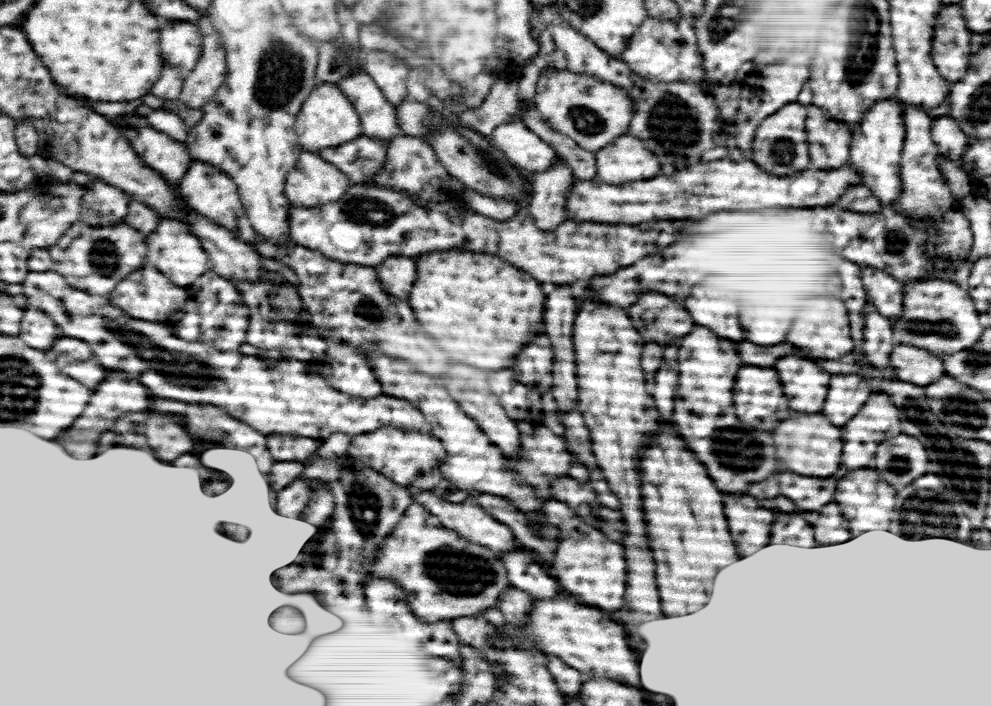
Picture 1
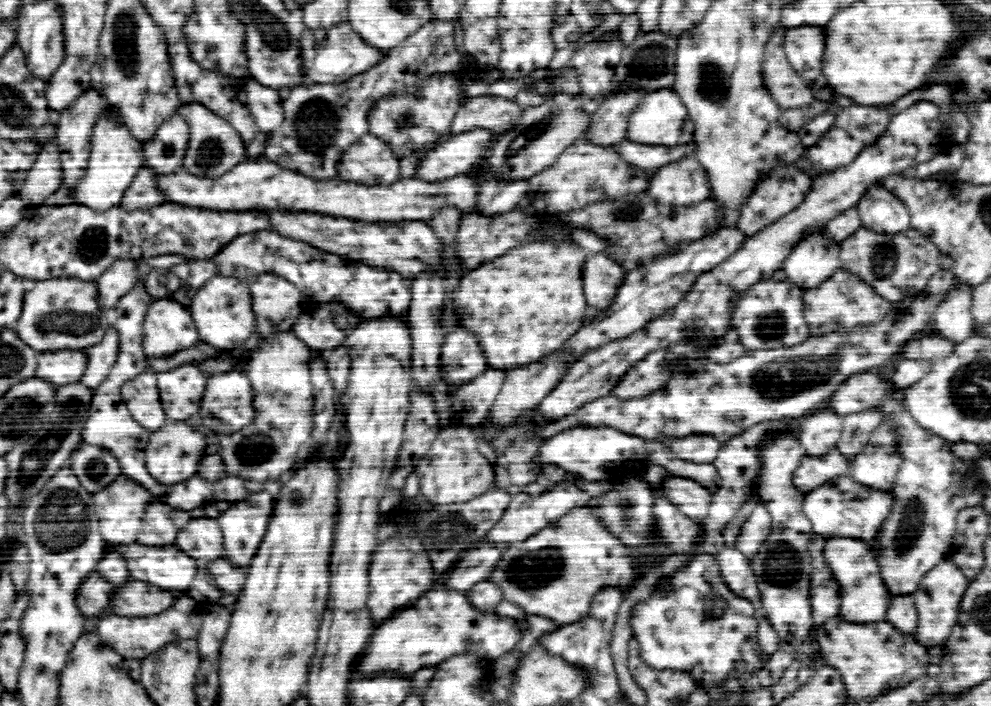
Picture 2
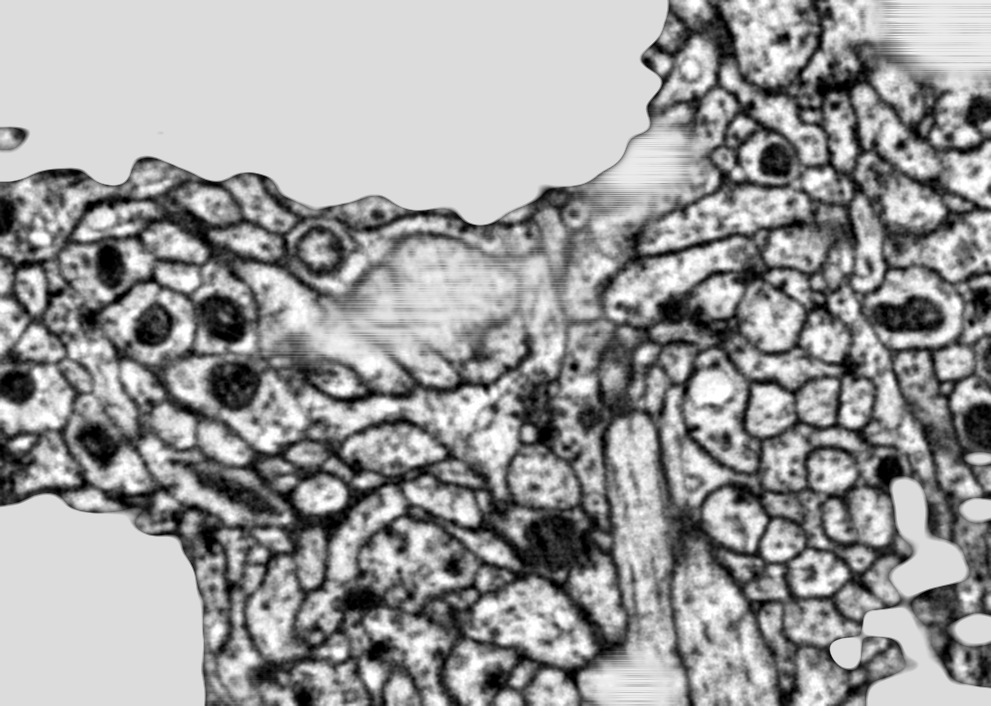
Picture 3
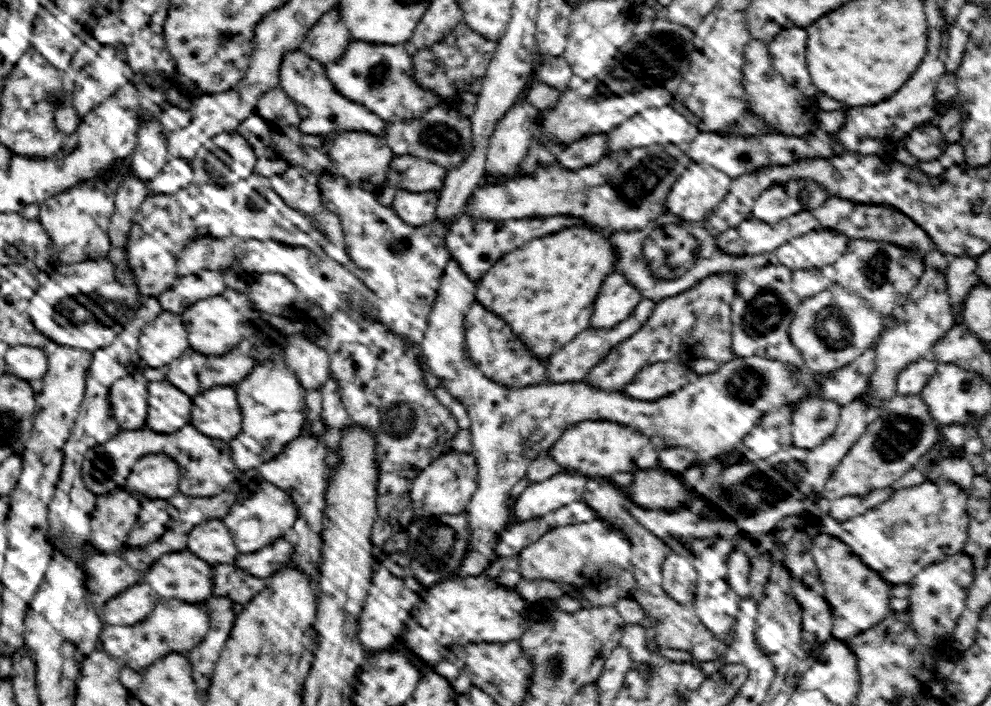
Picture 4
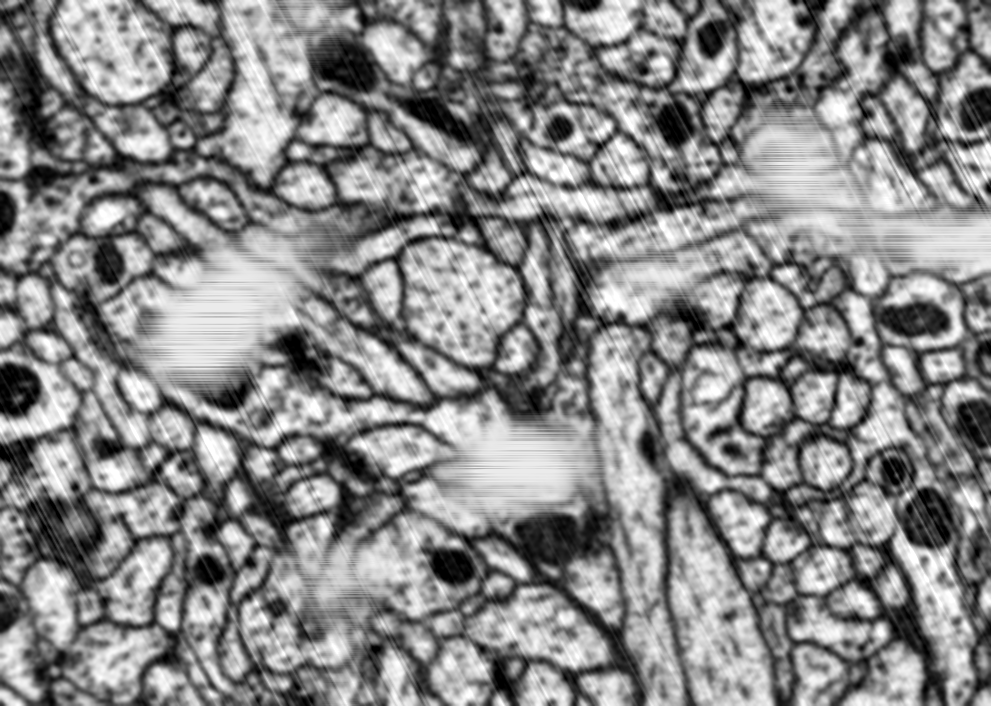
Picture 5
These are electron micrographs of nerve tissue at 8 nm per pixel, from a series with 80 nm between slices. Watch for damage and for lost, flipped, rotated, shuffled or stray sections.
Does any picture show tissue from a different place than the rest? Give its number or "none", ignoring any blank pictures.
none

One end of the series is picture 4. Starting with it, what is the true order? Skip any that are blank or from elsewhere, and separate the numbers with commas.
4, 3, 5, 2, 1

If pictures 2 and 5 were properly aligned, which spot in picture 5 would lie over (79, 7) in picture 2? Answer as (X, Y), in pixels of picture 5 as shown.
(911, 7)

